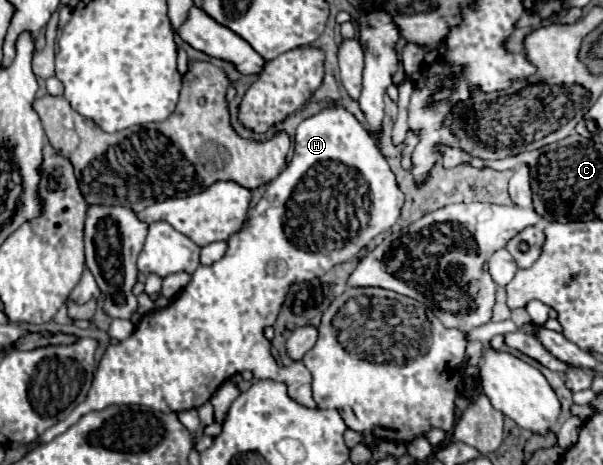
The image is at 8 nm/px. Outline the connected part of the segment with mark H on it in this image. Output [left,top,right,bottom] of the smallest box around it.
[36,106,404,444]

